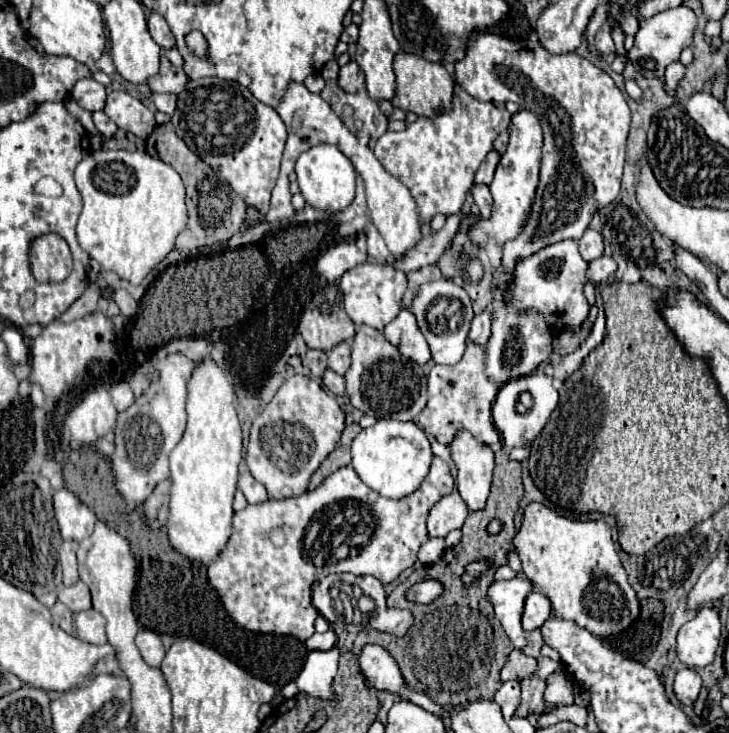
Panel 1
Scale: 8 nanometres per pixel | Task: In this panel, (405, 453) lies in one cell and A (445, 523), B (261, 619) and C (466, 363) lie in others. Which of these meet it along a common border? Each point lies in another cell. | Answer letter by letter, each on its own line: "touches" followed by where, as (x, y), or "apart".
A: apart
B: touches (388, 496)
C: touches (422, 429)

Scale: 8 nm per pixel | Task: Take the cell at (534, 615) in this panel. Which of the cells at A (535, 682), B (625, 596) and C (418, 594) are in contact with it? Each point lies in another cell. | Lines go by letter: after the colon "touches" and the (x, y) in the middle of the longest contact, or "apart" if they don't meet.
A: apart
B: touches (545, 596)
C: apart

